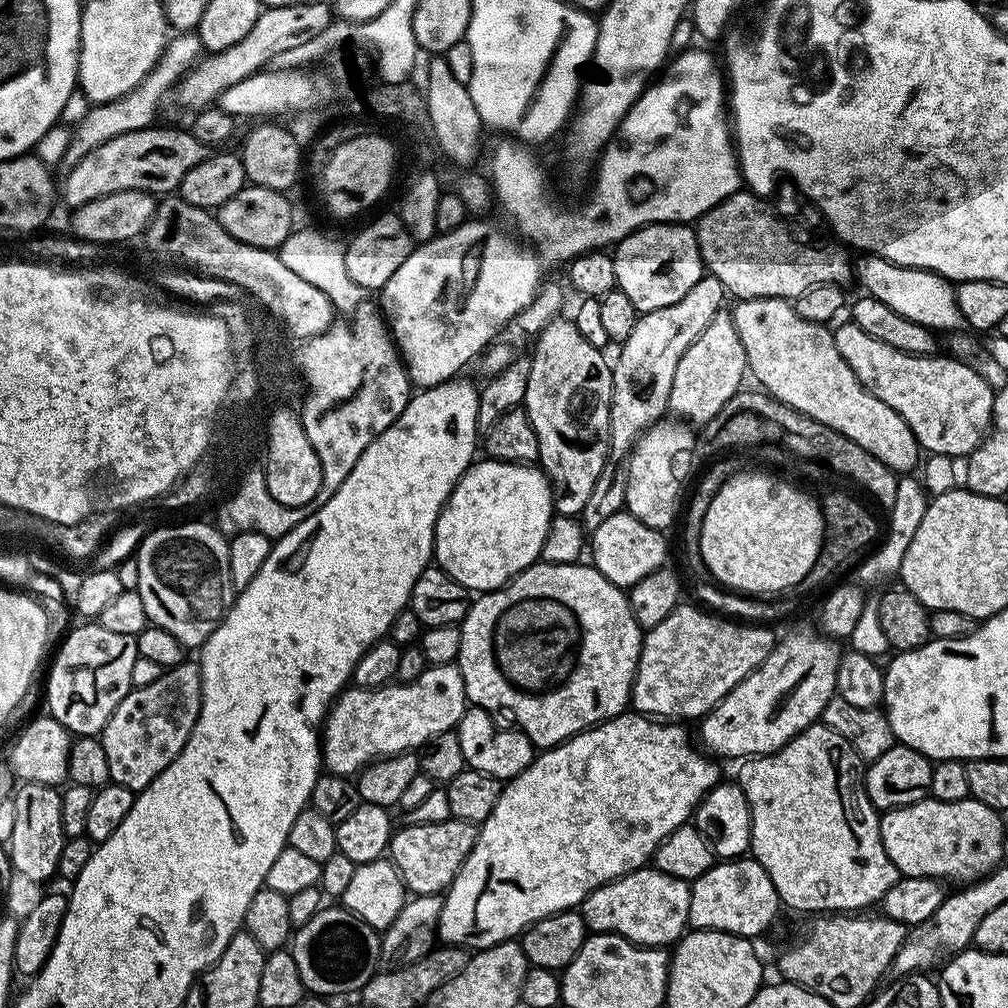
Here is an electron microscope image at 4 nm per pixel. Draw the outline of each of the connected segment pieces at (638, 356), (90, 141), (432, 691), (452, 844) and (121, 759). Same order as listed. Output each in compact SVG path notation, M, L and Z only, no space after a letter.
M706 274L678 303L641 313L633 333L619 347L618 360L612 367L608 461L580 515L585 531L595 531L602 522L624 508L628 455L645 429L665 417L677 364L689 346L719 317L723 300L726 300L724 287L718 279Z
M180 32L173 35L165 46L158 63L133 91L126 93L120 99L89 107L90 110L83 116L78 128L75 127L69 148L62 161L63 165L68 168L76 165L90 150L96 149L104 142L108 142L110 138L117 137L118 134L151 127L162 98L167 93L168 95L171 93L177 81L199 59L203 50L199 33Z
M455 663L430 666L409 684L397 683L391 688L357 688L349 686L336 697L329 707L322 725L322 764L335 776L355 777L367 764L381 760L384 756L396 756L400 752L411 752L423 748L430 738L443 732L451 732L459 724L466 697L459 667Z
M453 819L437 824L405 824L405 828L397 827L393 831L390 845L390 859L398 870L405 889L412 896L434 896L443 893L470 854L476 841L477 825Z
M185 662L165 670L155 682L145 688L133 688L122 698L116 712L109 718L108 724L100 733L98 739L102 742L102 750L106 750L106 762L110 762L110 781L121 784L137 794L144 791L178 758L178 754L186 746L190 734L194 730L194 722L200 713L200 666L196 662Z

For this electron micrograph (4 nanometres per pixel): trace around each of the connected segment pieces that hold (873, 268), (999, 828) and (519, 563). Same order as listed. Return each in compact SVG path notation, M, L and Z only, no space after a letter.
M866 254L858 262L858 280L867 295L883 302L890 310L904 318L918 322L933 332L961 331L965 327L964 319L958 310L955 287L936 272L921 268L898 267L880 256Z
M925 798L881 815L882 846L901 876L953 876L964 880L960 882L975 882L1005 859L1004 824L1000 820L1001 813L971 798L962 802Z
M477 459L472 467L467 468L464 472L464 477L454 486L450 498L444 503L444 509L441 510L440 517L436 523L435 563L450 579L456 580L472 594L483 594L485 592L493 592L496 588L503 588L519 572L524 572L531 564L537 563L540 560L542 542L546 542L546 534L550 530L554 515L554 509L552 507L552 484L539 467L530 464L511 464L505 460L483 459Z

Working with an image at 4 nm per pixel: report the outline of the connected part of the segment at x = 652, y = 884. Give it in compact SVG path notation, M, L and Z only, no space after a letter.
M645 866L637 872L627 872L609 884L596 888L580 905L578 911L584 917L584 925L589 933L612 932L615 936L626 938L632 944L641 946L672 946L684 935L689 927L688 911L690 910L690 884L670 874L660 872L654 866Z

